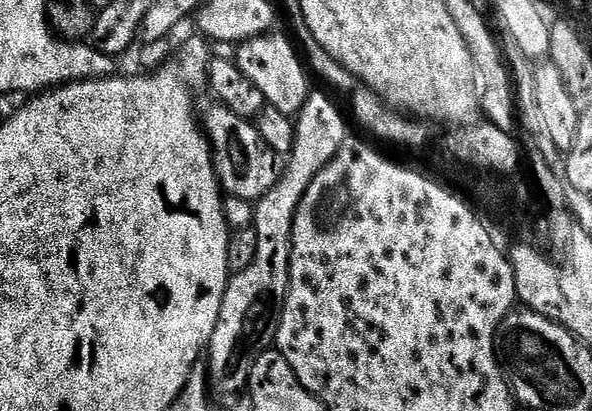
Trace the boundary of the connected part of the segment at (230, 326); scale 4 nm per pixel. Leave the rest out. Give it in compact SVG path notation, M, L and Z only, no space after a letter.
M321 92L308 93L295 119L294 146L280 171L277 184L254 205L252 227L257 232L257 256L245 272L230 275L221 304L221 316L211 344L205 351L207 380L216 395L242 391L253 372L257 356L275 346L291 279L291 245L296 210L310 184L332 159L338 157L349 136L342 114Z

